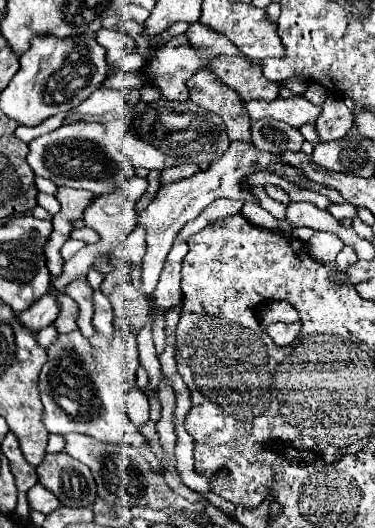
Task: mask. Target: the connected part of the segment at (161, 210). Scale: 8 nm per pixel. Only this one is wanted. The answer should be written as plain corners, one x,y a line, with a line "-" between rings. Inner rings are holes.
233,141
229,151
219,161
215,161
207,171
200,171
199,167
193,164
177,165
162,171
159,181
164,185
170,183
173,183
173,185
163,187
159,191
159,197
155,201
151,201
151,207
137,215
137,221
147,231
147,249
145,249
143,273
141,273
141,293
147,299
153,297
151,293
155,291
155,285
159,281
159,273
165,265
165,257
169,253
169,247
173,245
173,239
181,231
181,227
187,221
195,219
215,199
221,199
221,197
237,199
237,183
241,183
241,177
249,177
251,173
257,173
257,171
263,171
263,169
271,169
271,171
275,171
275,173
279,173
285,179
295,181
295,183
301,183
301,179
303,179
303,173
297,167
283,163
273,153
258,150
252,143
241,143
241,141

